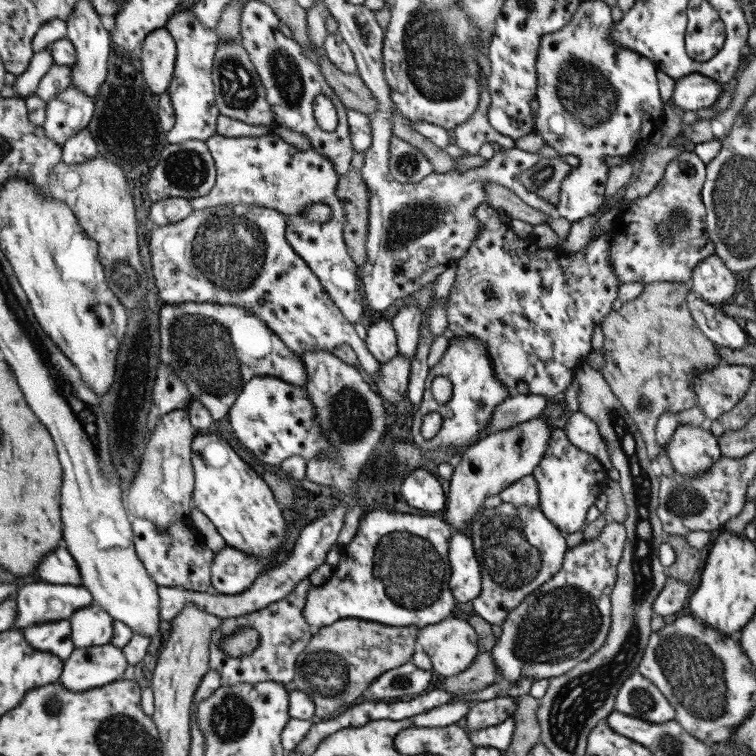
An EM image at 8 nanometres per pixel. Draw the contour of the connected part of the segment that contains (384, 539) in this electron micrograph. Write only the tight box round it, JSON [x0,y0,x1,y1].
[303,512,457,631]

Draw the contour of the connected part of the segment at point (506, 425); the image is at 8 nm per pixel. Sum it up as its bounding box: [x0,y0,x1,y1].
[481,394,548,438]

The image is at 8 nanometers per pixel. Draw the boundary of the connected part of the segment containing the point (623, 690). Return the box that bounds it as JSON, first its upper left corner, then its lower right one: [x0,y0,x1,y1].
[614,670,675,724]

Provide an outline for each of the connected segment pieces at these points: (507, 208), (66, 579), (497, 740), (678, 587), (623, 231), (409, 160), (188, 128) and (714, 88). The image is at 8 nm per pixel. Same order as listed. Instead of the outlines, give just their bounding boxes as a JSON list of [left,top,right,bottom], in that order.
[[485,182,551,226],[33,548,82,585],[462,714,515,752],[653,577,689,620],[609,151,715,284],[389,136,435,184],[166,7,221,144],[670,73,726,112]]

